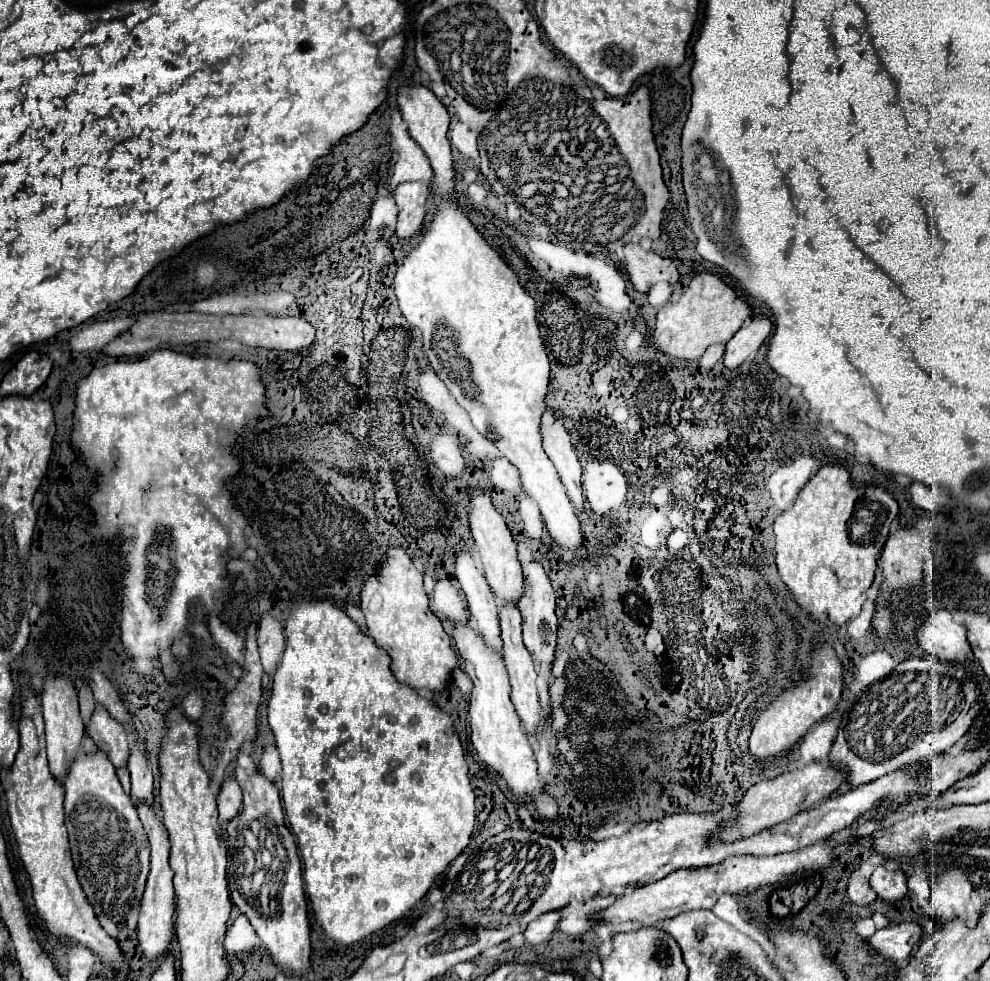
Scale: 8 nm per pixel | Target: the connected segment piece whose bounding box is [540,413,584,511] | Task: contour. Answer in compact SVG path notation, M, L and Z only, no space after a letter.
M546 413L542 417L542 437L544 437L544 451L552 459L554 467L558 469L558 475L568 489L568 497L574 501L574 505L584 511L584 497L582 497L582 485L580 485L580 461L574 453L570 435L564 427L564 419Z

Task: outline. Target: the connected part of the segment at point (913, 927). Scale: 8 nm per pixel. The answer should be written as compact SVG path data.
M898 923L886 929L876 931L868 943L882 957L892 959L894 963L902 963L912 955L912 949L920 945L924 937L924 929L918 923Z

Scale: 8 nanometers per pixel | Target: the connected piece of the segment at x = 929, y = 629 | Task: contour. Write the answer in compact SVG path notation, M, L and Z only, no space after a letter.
M934 609L916 627L916 641L927 654L964 667L972 661L966 627L958 625L946 609Z

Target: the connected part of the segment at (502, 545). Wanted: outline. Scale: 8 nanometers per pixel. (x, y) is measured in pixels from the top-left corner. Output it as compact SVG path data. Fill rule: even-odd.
M468 489L470 505L468 505L468 523L470 523L470 533L476 541L478 555L482 559L486 579L500 599L500 603L516 603L522 595L522 569L516 559L516 541L510 535L510 529L506 527L502 515L494 509L492 499L480 491L480 489Z

